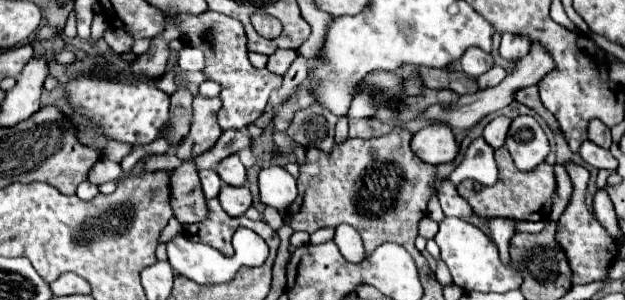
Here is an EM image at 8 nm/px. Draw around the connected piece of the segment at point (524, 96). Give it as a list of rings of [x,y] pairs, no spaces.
[[[531,86],[531,88],[523,88],[523,90],[519,90],[517,94],[515,94],[515,98],[521,102],[521,104],[525,104],[525,106],[529,106],[531,110],[535,110],[549,126],[551,126],[551,130],[555,132],[555,134],[563,134],[561,132],[561,126],[559,126],[559,122],[557,122],[557,118],[553,118],[553,114],[541,104],[541,100],[539,100],[539,92],[537,92],[537,86]]]

